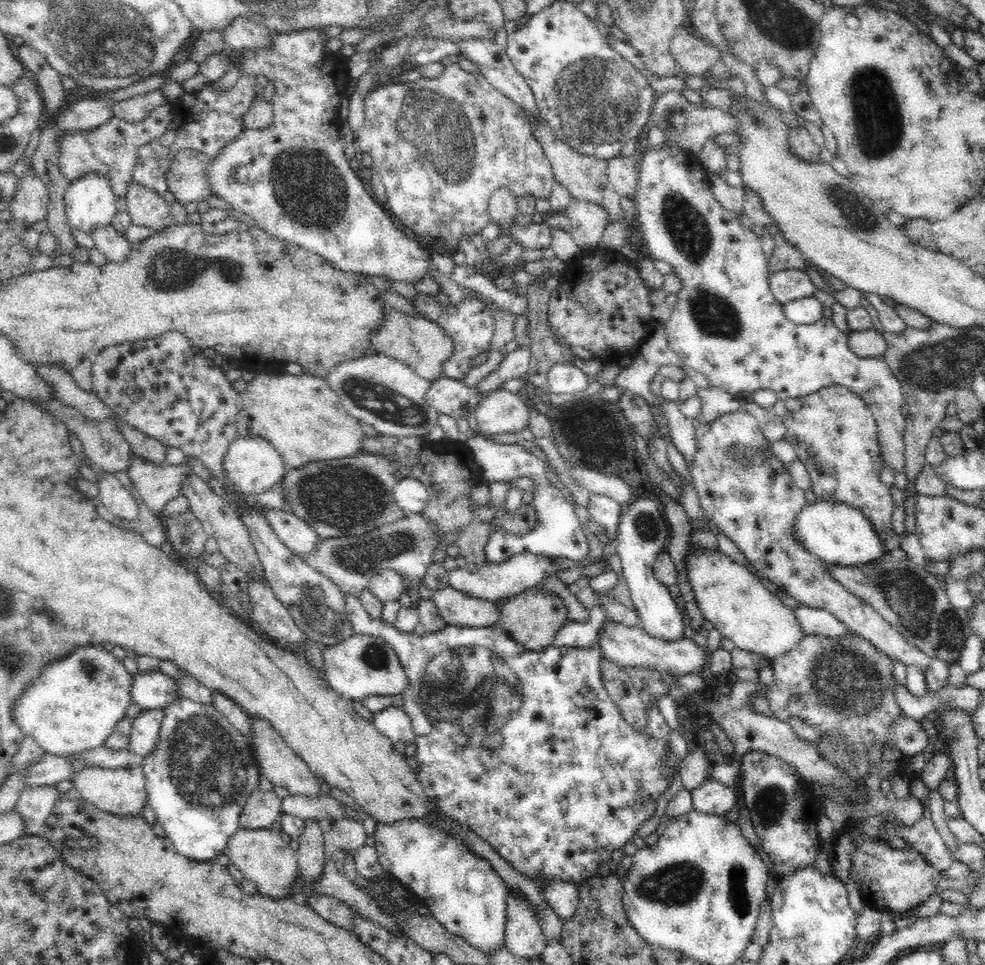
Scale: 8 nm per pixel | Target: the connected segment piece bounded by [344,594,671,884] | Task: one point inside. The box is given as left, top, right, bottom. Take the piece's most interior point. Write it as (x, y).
(529, 750)

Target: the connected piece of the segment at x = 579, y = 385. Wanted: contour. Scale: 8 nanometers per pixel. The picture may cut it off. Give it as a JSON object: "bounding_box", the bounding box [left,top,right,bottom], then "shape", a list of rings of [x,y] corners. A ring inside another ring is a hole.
{"bounding_box":[548,363,588,394],"shape":[[[564,363],[555,364],[548,371],[548,390],[556,394],[574,393],[588,388],[588,376],[576,365]]]}

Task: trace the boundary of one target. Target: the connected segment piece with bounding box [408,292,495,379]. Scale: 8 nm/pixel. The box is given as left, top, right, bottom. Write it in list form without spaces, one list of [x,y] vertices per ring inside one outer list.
[[[420,293],[412,301],[417,313],[422,313],[420,318],[431,320],[447,331],[454,341],[454,354],[443,365],[443,376],[453,379],[463,379],[470,372],[470,361],[481,352],[489,351],[490,341],[493,337],[495,318],[492,308],[482,298],[470,297],[462,299],[459,304],[442,307],[436,302],[436,296]]]

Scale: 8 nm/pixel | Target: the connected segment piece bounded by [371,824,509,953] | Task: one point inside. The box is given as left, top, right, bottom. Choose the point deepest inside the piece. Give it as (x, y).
(462, 890)

